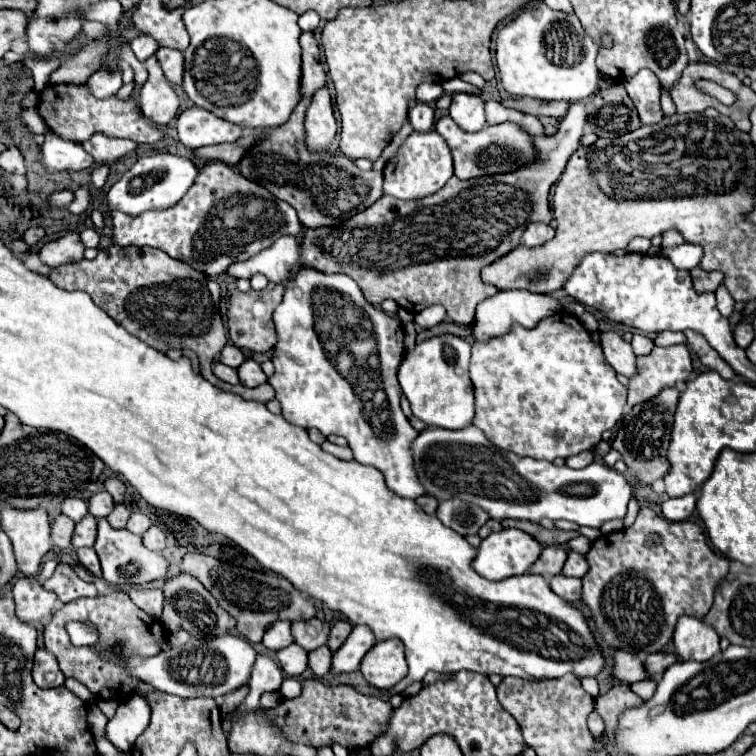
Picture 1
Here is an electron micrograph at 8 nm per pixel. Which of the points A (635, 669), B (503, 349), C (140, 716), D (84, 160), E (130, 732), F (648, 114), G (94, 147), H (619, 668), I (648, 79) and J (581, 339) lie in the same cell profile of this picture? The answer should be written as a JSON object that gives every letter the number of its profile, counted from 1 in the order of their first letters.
{"A":1,"B":2,"C":3,"D":4,"E":3,"F":5,"G":6,"H":1,"I":5,"J":2}

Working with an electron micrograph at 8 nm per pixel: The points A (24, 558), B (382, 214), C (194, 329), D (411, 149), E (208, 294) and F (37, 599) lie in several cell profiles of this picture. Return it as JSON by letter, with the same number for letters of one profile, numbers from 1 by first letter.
{"A":1,"B":2,"C":3,"D":4,"E":3,"F":5}

